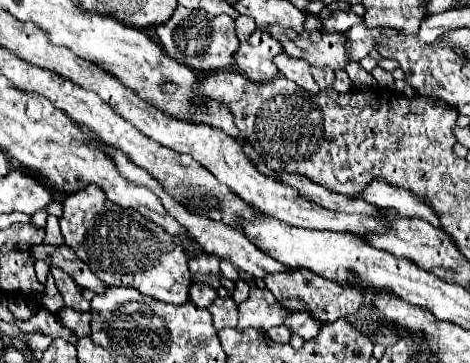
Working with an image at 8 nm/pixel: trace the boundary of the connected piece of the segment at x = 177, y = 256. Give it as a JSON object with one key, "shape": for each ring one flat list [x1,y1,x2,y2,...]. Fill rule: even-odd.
{"shape":[[96,186,66,198,60,228,66,244,74,248,76,256,80,256,100,280,108,282,108,286,132,286,144,296,174,306,188,302,188,288,194,282,188,270,188,258,194,252,192,240,172,238,164,228,146,220,138,210,112,204,104,190]]}

